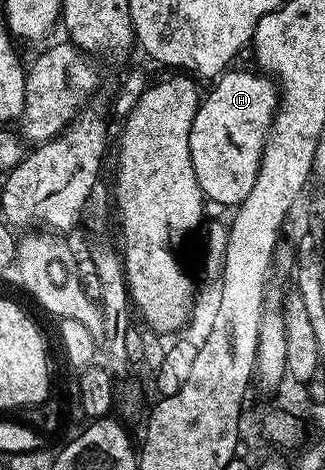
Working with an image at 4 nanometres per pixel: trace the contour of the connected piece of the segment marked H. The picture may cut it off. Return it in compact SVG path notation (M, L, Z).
M229 69L211 84L212 92L201 98L200 108L192 116L190 129L190 161L194 165L194 177L205 200L221 203L229 209L235 208L254 189L258 169L262 161L264 146L272 122L276 120L276 109L280 106L280 92L277 84L259 70L236 71Z

